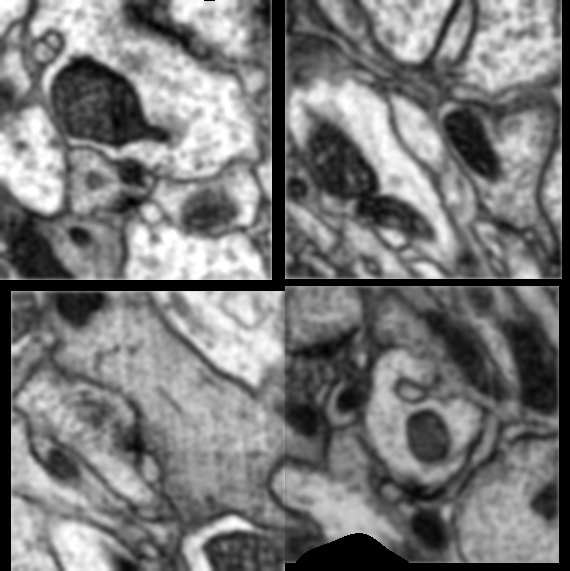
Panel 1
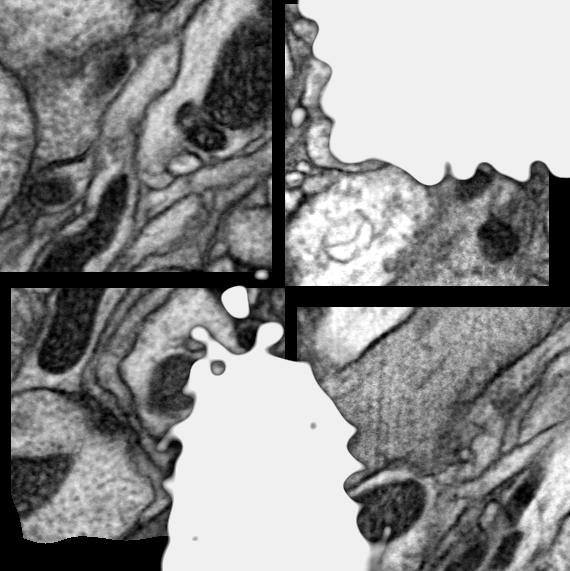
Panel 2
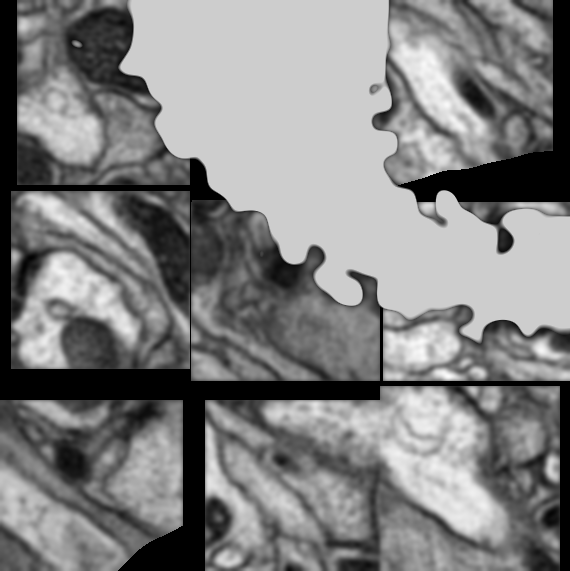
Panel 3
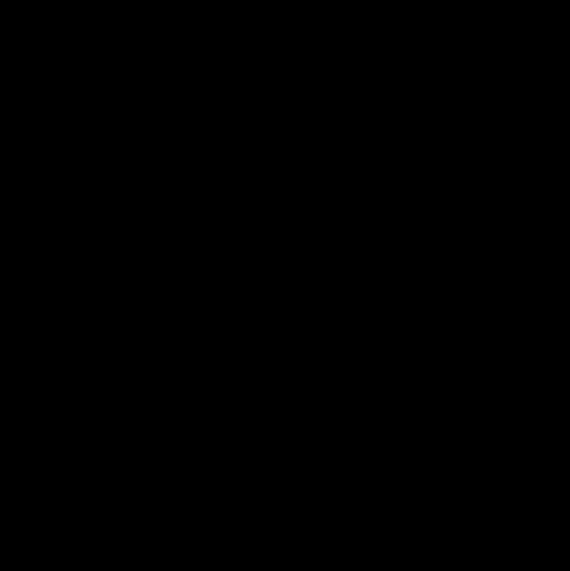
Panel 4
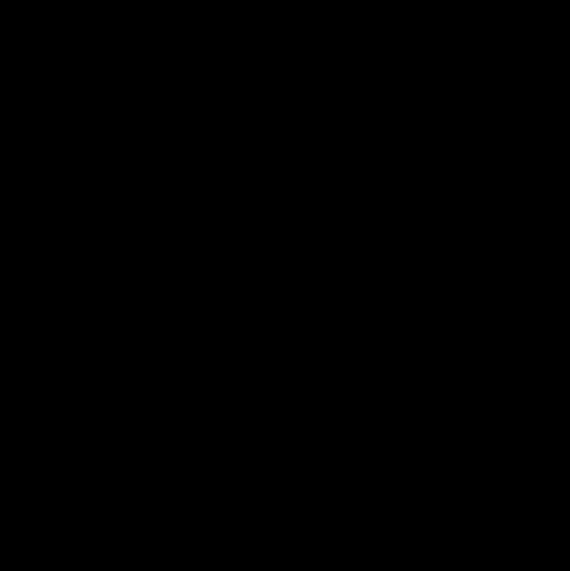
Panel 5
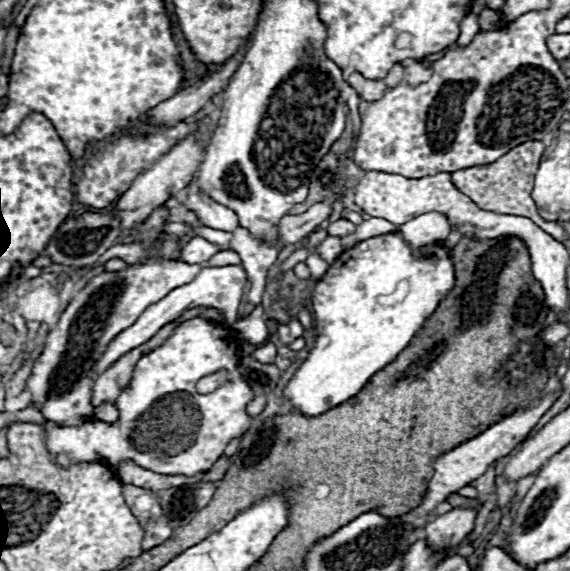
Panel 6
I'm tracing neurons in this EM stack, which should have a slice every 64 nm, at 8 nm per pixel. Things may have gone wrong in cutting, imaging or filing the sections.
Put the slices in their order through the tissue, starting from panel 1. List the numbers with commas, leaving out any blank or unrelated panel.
1, 2, 3, 6

